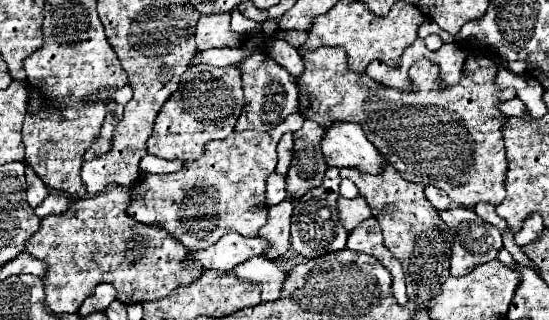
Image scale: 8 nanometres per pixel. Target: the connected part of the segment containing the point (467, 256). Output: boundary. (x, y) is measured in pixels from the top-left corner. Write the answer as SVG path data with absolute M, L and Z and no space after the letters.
M452 207L452 209L444 209L438 213L440 219L448 225L448 231L454 237L452 243L452 257L450 257L450 275L454 277L462 277L466 275L466 271L472 271L474 267L488 263L492 259L496 259L498 251L502 249L502 235L496 227L492 227L490 223L486 223L482 217L478 217L474 213L474 209L466 209L466 207Z

